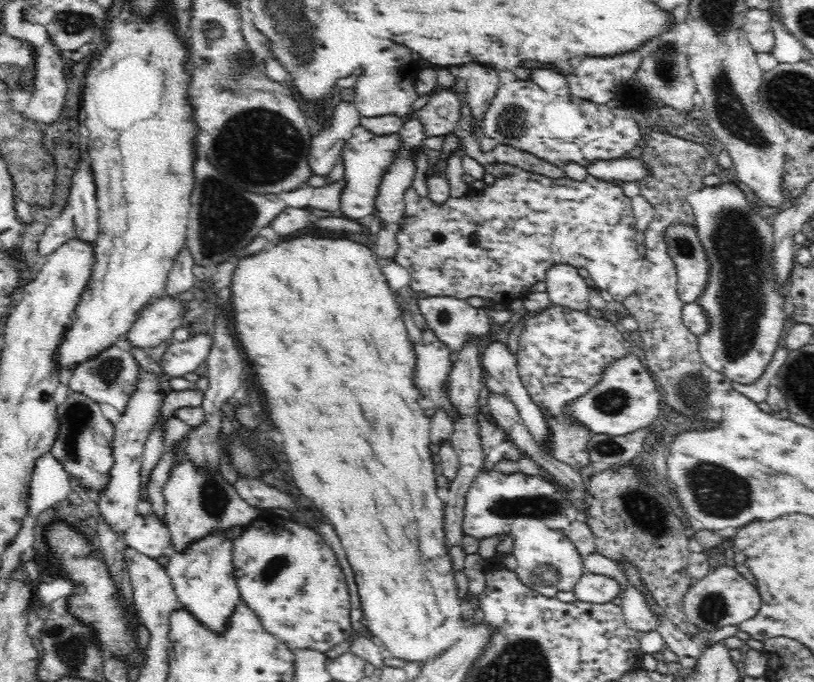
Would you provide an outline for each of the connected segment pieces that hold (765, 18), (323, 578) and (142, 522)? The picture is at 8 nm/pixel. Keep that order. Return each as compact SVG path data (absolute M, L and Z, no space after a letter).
M749 9L744 33L758 54L772 53L775 45L774 16L771 10Z
M283 517L258 518L258 526L248 526L246 532L234 540L233 564L242 602L256 612L267 632L290 648L326 653L353 636L352 599L346 575L335 552L317 532Z
M154 513L139 514L123 536L129 547L156 560L162 556L170 558L176 552L170 543L167 525Z

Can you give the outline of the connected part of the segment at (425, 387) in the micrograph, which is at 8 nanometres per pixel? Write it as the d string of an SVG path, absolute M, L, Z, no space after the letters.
M430 329L423 332L422 341L413 346L417 360L415 385L424 397L431 398L438 407L448 410L454 419L456 409L444 391L455 358L453 352Z

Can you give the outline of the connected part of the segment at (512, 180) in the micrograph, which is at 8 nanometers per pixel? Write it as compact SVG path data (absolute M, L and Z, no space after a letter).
M588 169L582 170L582 174L578 174L578 178L574 178L574 174L567 173L566 178L548 178L530 172L518 172L518 174L510 174L502 180L496 180L496 184L492 188L486 188L484 192L478 192L472 196L462 198L452 196L443 205L436 205L430 197L426 197L420 200L420 204L422 204L420 212L406 218L404 230L400 230L396 234L398 250L396 256L393 257L394 262L406 268L410 273L412 278L410 285L415 293L426 292L429 297L454 297L462 300L472 298L472 296L480 296L480 298L493 300L505 306L519 297L523 298L536 282L545 282L548 270L556 263L569 264L576 269L586 269L595 282L594 288L600 291L606 290L613 300L618 300L618 302L624 302L628 294L634 294L638 290L638 282L642 280L645 256L638 252L638 242L634 239L634 234L638 232L638 229L636 228L631 199L624 195L622 186L598 180L592 174L588 174Z

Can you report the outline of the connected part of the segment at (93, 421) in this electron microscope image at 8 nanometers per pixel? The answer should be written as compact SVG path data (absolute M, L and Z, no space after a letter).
M70 392L57 413L61 427L51 446L51 456L63 462L66 471L88 488L90 494L100 493L109 484L110 470L114 467L112 442L115 427L102 413L100 404L85 394Z

